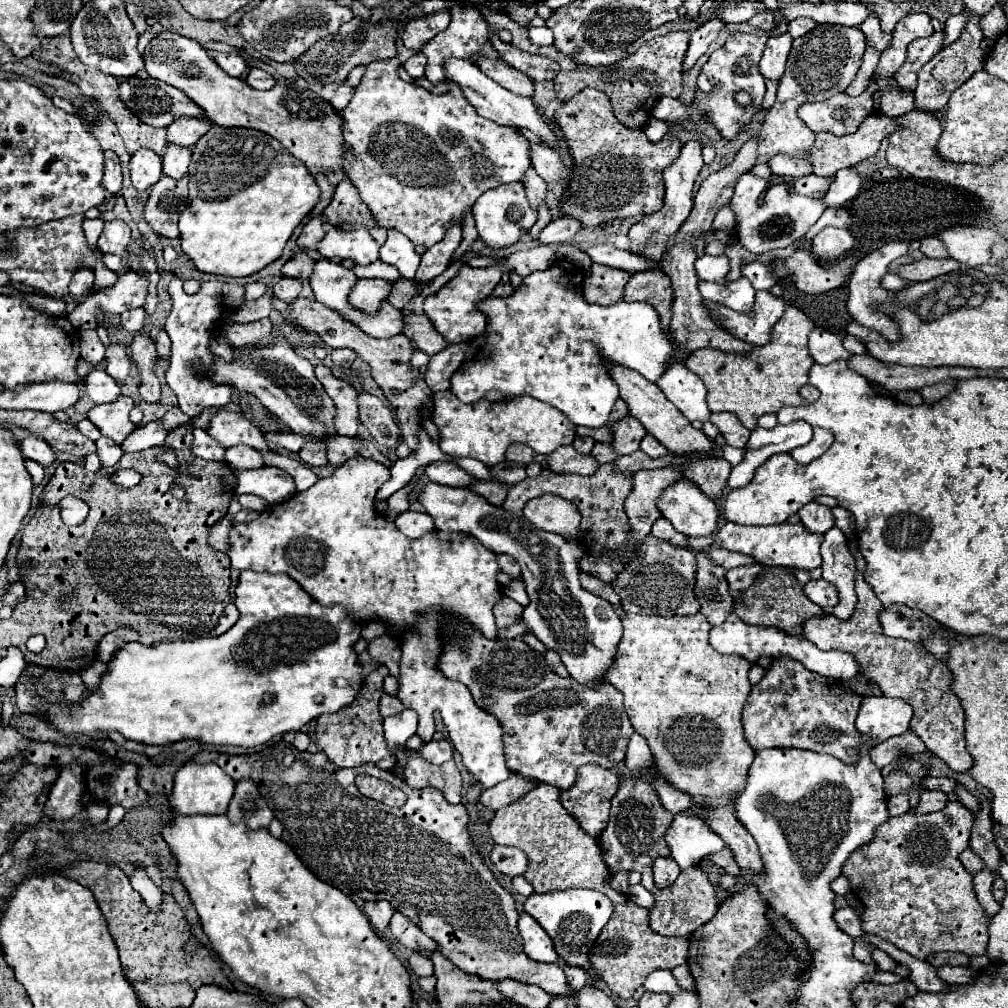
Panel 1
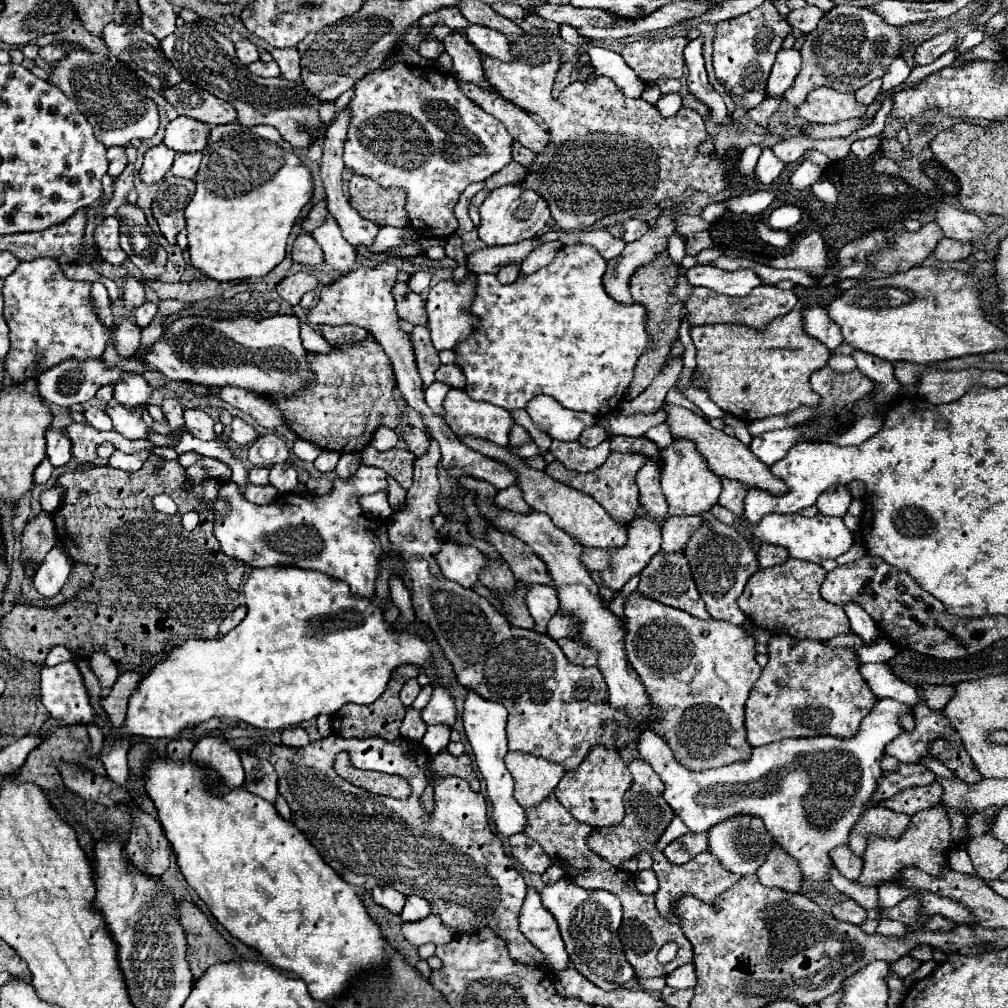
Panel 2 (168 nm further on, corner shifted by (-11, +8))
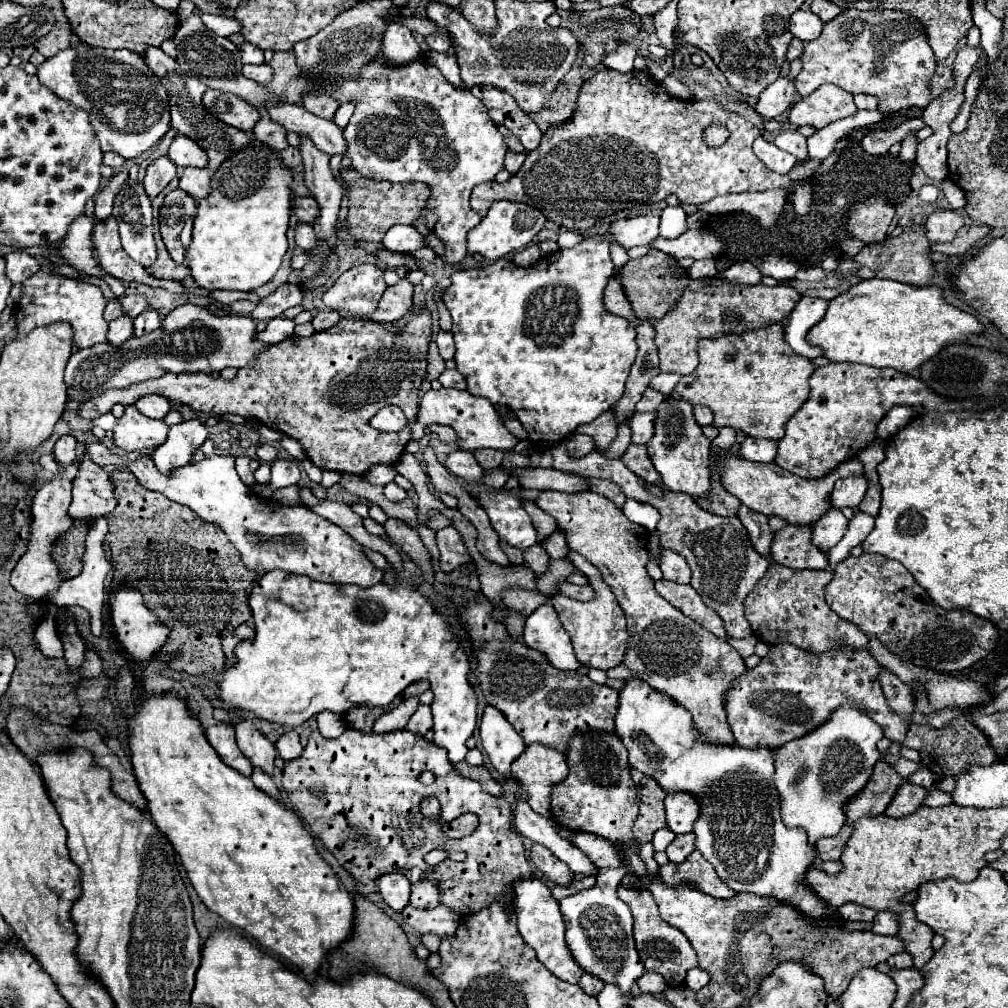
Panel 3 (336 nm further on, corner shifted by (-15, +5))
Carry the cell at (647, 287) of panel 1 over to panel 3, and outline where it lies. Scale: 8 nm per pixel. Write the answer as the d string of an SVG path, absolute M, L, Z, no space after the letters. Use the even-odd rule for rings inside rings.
M649 250L645 256L637 260L629 260L623 268L617 270L617 274L635 315L641 320L651 320L651 322L661 320L669 310L673 310L675 304L679 302L679 296L685 292L689 284L687 270L681 268L673 256L667 256L665 252L657 250Z

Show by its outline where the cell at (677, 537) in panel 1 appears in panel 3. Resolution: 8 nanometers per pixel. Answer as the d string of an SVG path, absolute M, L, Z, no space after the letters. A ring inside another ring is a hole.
M669 548L661 550L661 570L663 570L663 578L667 578L667 580L687 584L691 578L691 572L689 572L685 558L681 554L677 554L675 550L669 550Z

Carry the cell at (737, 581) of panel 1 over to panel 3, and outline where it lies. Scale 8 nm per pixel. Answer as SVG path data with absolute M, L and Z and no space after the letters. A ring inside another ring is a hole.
M791 524L775 534L771 542L771 558L795 570L827 570L827 556L811 546L811 526Z

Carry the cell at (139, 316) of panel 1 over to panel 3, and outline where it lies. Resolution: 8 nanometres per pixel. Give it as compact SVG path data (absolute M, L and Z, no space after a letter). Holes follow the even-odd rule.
M147 308L135 318L135 336L145 336L161 326L161 316L157 310Z

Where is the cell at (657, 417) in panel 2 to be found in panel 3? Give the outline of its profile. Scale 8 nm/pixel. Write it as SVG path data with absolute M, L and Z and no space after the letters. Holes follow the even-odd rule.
M771 324L763 330L753 330L741 336L727 334L721 338L699 340L699 364L689 376L683 376L679 380L677 390L673 390L671 398L675 400L675 396L679 396L691 404L703 404L711 408L715 416L713 426L717 428L731 426L735 430L743 430L747 436L781 440L789 418L807 402L811 390L809 378L813 372L815 364L811 358L799 356L787 348L787 342L783 340L783 324Z

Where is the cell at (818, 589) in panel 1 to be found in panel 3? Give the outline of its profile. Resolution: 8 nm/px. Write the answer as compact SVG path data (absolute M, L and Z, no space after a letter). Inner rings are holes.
M861 554L859 558L849 556L847 560L843 560L843 564L835 568L833 574L835 578L825 588L827 604L833 608L833 612L859 626L863 632L875 634L889 648L889 652L897 654L901 660L911 662L915 666L923 666L939 672L963 670L975 664L977 660L985 658L999 640L999 630L989 620L979 618L969 610L949 612L939 604L931 602L929 594L915 582L915 578L907 572L907 568L901 562L883 558L879 554Z

